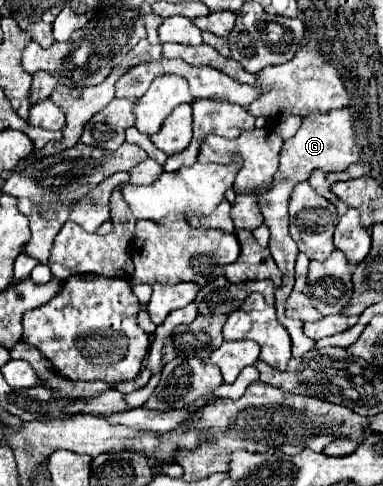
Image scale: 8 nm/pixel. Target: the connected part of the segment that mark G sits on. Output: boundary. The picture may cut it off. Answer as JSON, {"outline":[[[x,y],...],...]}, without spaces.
{"outline":[[[336,109],[336,111],[328,111],[328,113],[306,115],[300,131],[292,139],[284,141],[284,145],[282,145],[280,167],[272,179],[272,187],[264,193],[256,193],[262,215],[264,215],[264,223],[270,229],[268,249],[270,249],[278,269],[282,271],[282,285],[276,289],[276,311],[278,311],[280,323],[288,329],[288,333],[292,337],[292,355],[294,357],[302,357],[306,351],[310,351],[314,347],[314,341],[302,333],[302,321],[288,319],[284,315],[284,303],[286,303],[288,295],[292,293],[292,285],[294,285],[294,261],[298,255],[298,247],[296,247],[296,243],[292,243],[292,237],[288,235],[288,201],[290,201],[290,193],[292,193],[294,185],[308,181],[308,177],[314,169],[320,169],[324,173],[344,171],[344,169],[348,169],[348,165],[352,165],[360,159],[360,149],[356,145],[356,137],[354,137],[354,129],[352,129],[352,121],[354,121],[352,115],[354,115],[352,109]]]}

